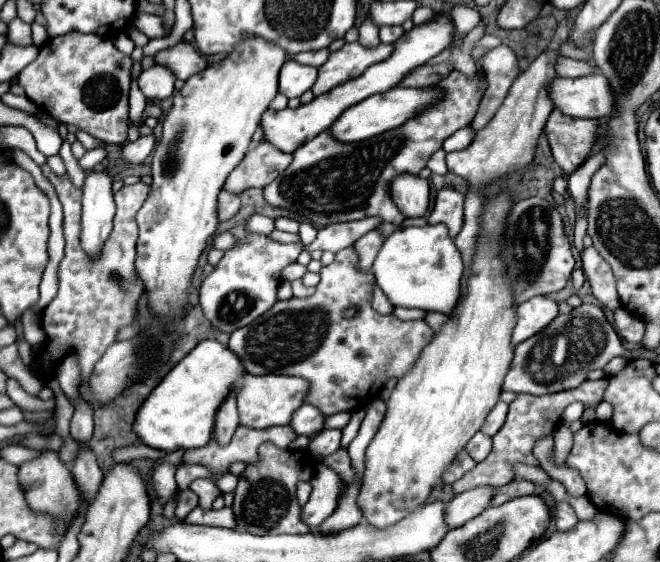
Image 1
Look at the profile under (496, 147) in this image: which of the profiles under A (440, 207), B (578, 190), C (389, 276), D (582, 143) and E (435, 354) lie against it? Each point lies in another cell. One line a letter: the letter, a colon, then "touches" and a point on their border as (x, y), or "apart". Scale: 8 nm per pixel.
A: touches (463, 216)
B: apart
C: touches (461, 257)
D: touches (547, 119)
E: touches (476, 237)

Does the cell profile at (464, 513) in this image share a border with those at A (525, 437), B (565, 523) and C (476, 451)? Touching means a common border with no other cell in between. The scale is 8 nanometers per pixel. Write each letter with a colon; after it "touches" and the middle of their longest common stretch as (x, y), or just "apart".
A: touches (475, 487)
B: apart
C: apart

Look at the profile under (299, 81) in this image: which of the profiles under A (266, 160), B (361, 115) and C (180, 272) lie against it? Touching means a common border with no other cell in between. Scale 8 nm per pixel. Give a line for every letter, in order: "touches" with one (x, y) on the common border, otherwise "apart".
A: apart
B: apart
C: touches (278, 75)

